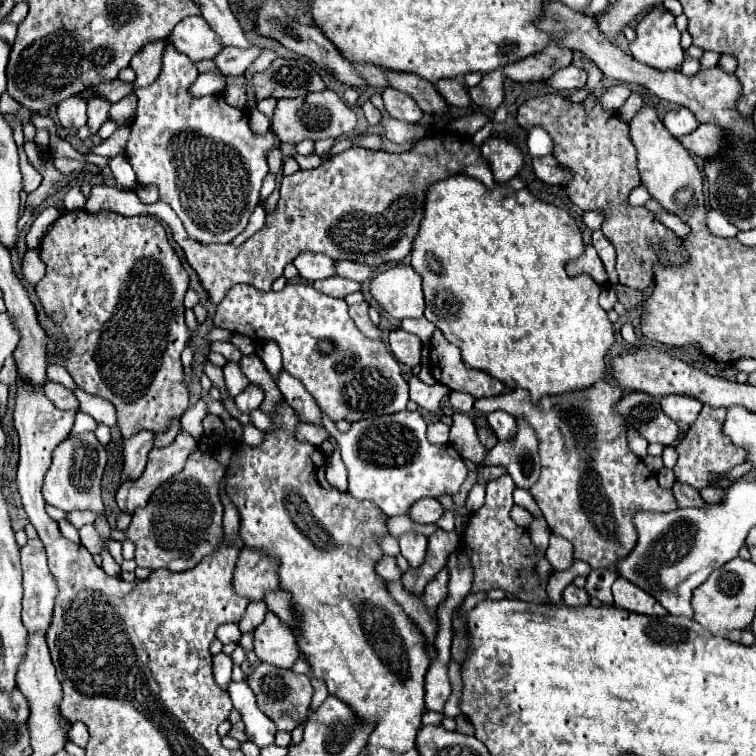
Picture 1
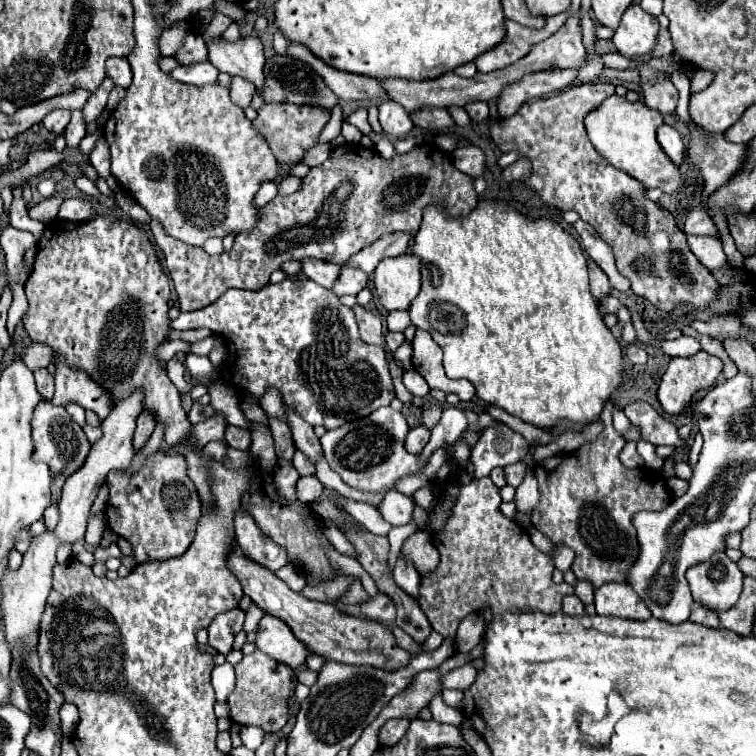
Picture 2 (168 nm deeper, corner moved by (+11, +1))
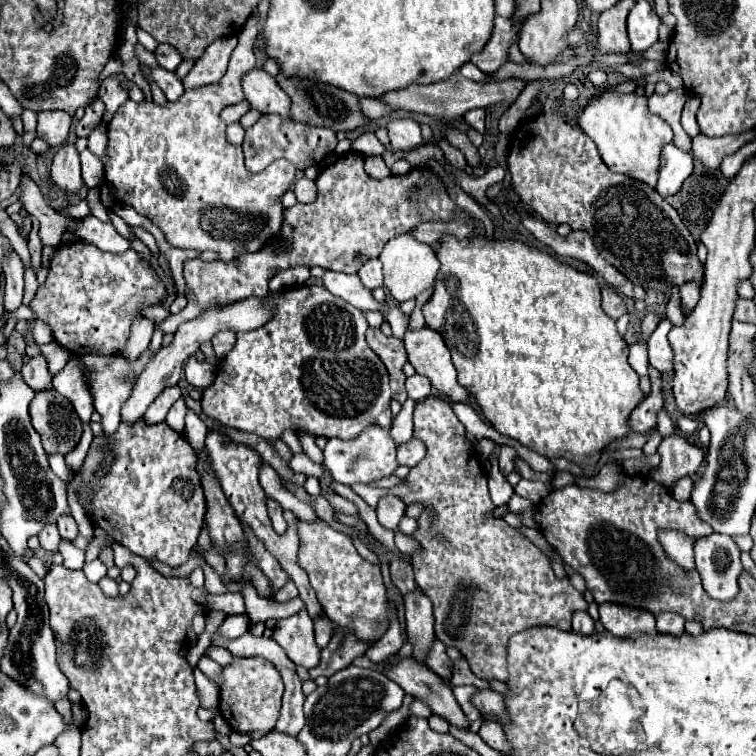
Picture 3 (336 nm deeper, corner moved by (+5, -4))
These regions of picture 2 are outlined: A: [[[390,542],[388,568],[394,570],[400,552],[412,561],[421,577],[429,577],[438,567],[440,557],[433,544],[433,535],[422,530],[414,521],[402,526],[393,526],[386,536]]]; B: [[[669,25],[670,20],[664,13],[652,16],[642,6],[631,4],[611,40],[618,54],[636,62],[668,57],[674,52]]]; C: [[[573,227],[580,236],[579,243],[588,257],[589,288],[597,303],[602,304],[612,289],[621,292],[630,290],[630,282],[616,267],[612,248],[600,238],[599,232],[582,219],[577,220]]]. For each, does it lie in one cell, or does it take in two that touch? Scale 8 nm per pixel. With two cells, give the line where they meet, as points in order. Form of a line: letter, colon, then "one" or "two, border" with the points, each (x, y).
A: two, border (421, 529), (413, 532), (403, 542), (400, 548), (401, 551)
B: two, border (657, 17), (659, 32), (655, 46), (650, 53), (633, 59)
C: two, border (588, 258), (603, 271), (611, 289)

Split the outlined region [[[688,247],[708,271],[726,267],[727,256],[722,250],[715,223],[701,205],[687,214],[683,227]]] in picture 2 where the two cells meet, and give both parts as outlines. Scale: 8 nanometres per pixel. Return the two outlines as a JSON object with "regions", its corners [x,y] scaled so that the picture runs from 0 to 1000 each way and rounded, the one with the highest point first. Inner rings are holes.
{"regions":[[[[927,271],[909,283],[903,300],[906,310],[950,312],[946,295],[935,284],[933,275]]],[[[906,310],[910,327],[937,358],[960,353],[962,339],[950,312]]]]}

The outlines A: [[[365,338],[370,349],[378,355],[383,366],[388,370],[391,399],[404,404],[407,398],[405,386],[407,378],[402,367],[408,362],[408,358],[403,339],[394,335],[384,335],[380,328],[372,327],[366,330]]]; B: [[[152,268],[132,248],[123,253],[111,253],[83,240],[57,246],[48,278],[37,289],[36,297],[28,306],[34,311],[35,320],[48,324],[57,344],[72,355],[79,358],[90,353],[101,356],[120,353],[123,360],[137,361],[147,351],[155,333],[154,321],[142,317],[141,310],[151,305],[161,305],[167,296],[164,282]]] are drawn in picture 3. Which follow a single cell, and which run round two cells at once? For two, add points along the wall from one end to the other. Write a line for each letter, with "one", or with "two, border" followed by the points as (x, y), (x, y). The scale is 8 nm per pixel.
A: one
B: two, border (141, 317), (136, 317), (131, 322), (129, 333), (119, 349), (120, 352)

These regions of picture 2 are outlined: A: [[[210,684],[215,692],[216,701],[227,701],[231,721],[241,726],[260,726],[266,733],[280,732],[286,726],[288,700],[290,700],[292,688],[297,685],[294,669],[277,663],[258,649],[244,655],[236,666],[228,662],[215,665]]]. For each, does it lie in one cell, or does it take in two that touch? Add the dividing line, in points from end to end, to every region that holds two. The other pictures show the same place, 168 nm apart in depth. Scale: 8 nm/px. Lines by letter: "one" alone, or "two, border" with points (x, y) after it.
A: two, border (233, 666), (235, 685), (227, 700)

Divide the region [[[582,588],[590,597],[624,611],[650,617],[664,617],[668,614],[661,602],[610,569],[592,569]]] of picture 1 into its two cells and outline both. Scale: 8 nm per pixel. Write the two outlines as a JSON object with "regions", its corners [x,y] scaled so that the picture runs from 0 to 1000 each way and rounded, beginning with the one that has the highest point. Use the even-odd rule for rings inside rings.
{"regions":[[[[783,753],[770,776],[780,790],[788,790],[795,798],[812,802],[810,774],[817,765],[807,753]]],[[[821,762],[810,774],[810,787],[812,802],[825,808],[860,816],[878,816],[884,812],[874,796]]]]}

